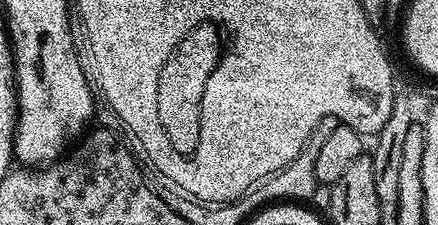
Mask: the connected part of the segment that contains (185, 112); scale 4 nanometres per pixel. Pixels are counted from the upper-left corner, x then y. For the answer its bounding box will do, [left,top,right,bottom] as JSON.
[159,22,223,157]

